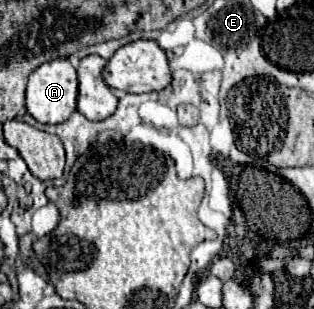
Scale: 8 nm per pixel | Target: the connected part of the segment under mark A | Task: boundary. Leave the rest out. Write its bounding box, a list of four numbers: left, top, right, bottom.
[26,59,78,125]

